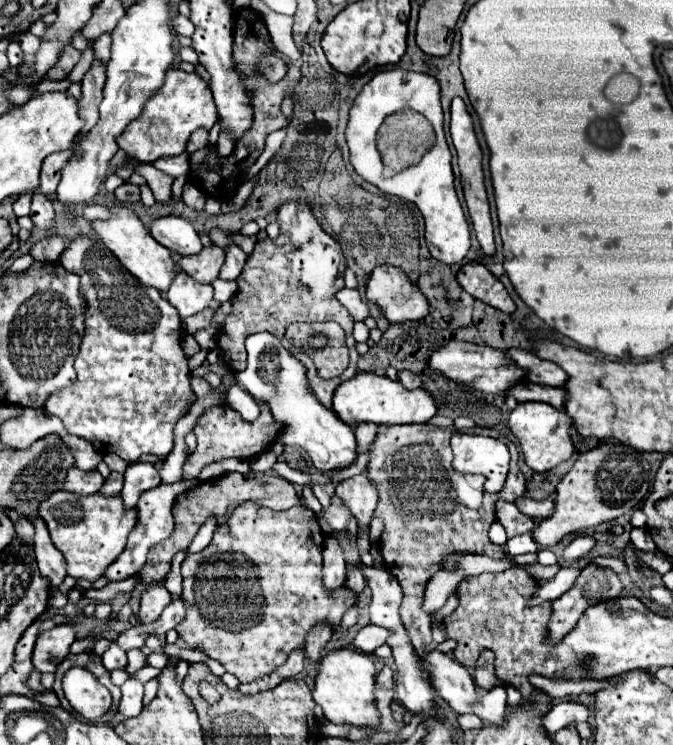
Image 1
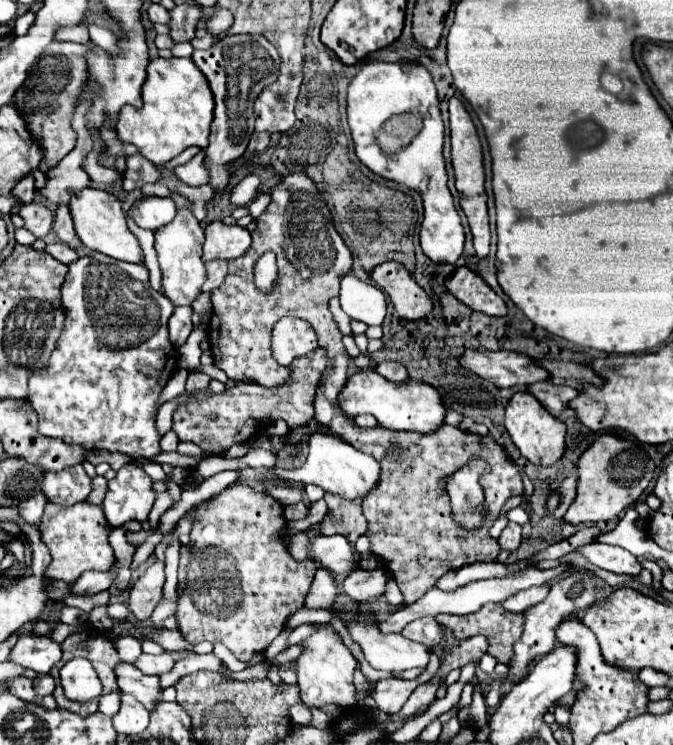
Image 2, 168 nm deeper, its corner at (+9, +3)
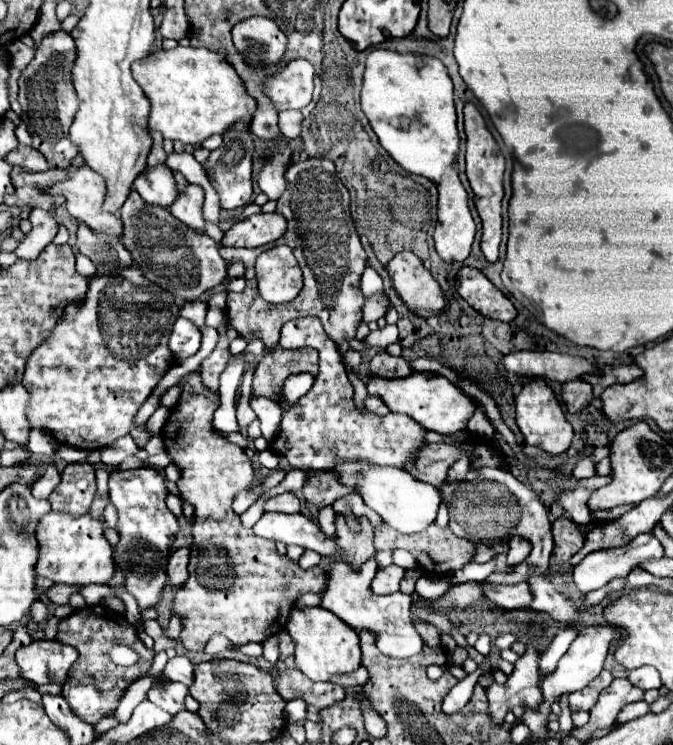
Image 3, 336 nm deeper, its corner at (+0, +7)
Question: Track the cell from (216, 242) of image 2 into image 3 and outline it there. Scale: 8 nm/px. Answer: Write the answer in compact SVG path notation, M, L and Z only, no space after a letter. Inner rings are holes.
M257 213L235 223L225 235L221 245L227 247L259 247L277 241L287 229L287 221L275 213Z

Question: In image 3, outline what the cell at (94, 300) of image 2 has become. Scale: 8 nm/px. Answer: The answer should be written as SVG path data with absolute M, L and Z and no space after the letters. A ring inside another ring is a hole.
M131 267L131 269L121 269L121 273L117 273L115 277L93 277L89 279L89 291L85 295L85 299L81 303L71 303L67 305L65 313L63 313L63 319L55 325L55 329L51 331L51 335L31 353L31 357L27 359L27 367L25 367L25 373L23 373L23 387L29 391L31 399L29 399L29 405L27 405L27 419L29 419L29 425L31 427L39 427L39 429L45 429L49 433L53 433L53 437L63 443L63 445L73 445L75 449L83 449L83 451L97 451L97 449L103 449L103 447L109 447L113 445L119 437L131 433L135 439L137 439L137 447L143 449L145 443L151 439L149 433L145 431L145 427L133 427L133 417L135 413L139 411L139 407L145 403L145 399L149 397L149 393L157 387L157 383L161 381L161 377L169 371L169 367L175 363L173 357L171 357L171 351L167 349L167 337L171 333L171 325L177 321L179 317L179 307L177 307L177 301L175 297L171 297L167 291L159 289L159 285L151 285L151 281L147 281L145 285L141 283L133 283L131 279L145 279L143 273L137 269L137 267Z

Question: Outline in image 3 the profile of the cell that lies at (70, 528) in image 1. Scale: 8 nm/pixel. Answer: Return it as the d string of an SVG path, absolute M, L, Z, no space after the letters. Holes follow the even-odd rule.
M47 513L37 529L39 541L39 559L35 565L37 575L51 579L53 583L63 585L107 585L115 573L113 565L113 547L103 537L103 519L93 519L89 513L85 517L67 517L67 513Z

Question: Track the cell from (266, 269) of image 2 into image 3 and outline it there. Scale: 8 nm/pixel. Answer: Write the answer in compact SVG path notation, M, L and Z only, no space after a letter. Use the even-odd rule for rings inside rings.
M287 245L263 251L255 263L259 293L269 303L289 303L303 289L301 267Z

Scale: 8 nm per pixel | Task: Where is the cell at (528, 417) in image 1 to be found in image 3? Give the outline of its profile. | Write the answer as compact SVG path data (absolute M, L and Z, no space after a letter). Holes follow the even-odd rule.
M533 379L527 385L523 385L521 393L515 397L515 407L517 407L517 425L527 445L541 447L551 455L559 455L569 449L573 439L573 429L563 415L563 409L555 391L543 379Z

